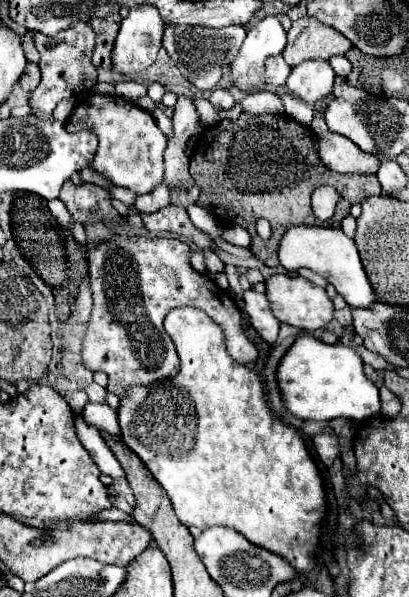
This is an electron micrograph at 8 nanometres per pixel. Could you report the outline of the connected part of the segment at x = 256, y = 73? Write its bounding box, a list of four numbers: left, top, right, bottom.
[229,16,287,92]

